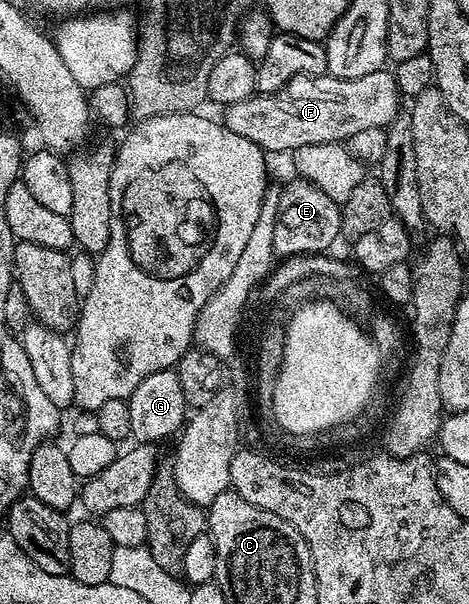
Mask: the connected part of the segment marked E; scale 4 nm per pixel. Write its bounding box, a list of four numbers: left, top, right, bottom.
[272,179,342,259]

